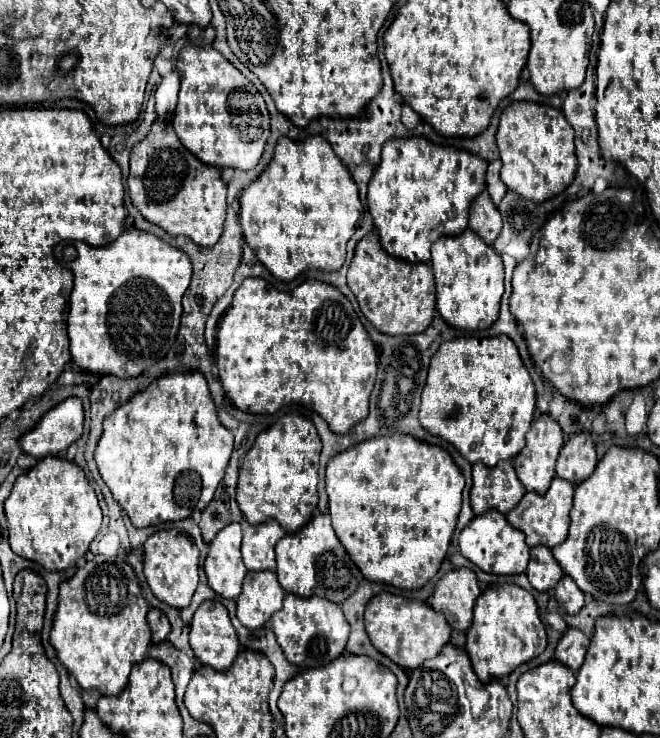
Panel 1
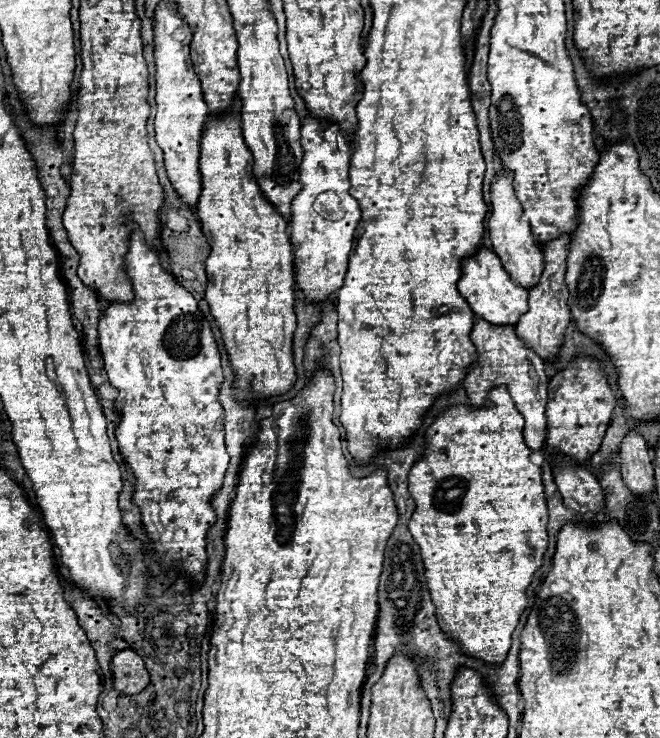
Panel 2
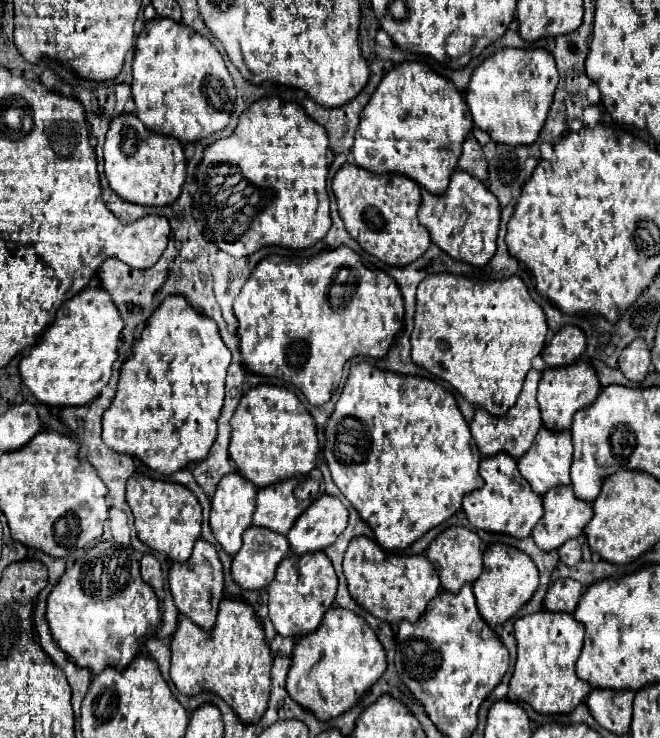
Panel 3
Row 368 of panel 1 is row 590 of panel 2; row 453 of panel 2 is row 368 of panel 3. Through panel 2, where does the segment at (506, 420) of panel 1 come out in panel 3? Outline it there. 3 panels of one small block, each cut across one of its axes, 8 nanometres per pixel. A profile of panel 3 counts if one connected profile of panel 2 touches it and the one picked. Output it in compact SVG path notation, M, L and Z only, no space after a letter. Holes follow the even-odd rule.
M448 272L430 274L418 284L416 314L412 332L412 360L430 374L450 382L468 402L486 408L494 416L502 416L516 402L524 378L532 368L532 358L538 356L546 344L548 324L544 310L530 298L520 276L502 280L472 280Z

